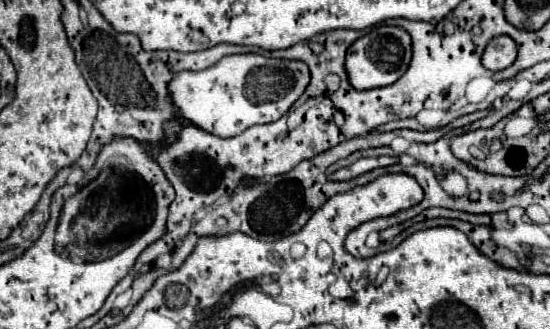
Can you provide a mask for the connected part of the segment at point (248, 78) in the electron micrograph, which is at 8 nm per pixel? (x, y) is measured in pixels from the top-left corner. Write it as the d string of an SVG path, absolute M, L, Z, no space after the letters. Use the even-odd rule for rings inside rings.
M257 53L227 55L219 63L203 71L177 71L167 85L169 97L171 97L173 107L177 109L177 115L165 123L163 145L171 145L173 141L177 141L177 133L181 131L183 123L189 123L217 137L235 137L243 133L247 127L253 127L257 123L277 121L283 113L289 111L289 107L299 99L299 95L305 91L307 85L309 85L309 69L305 63L287 61L287 59L271 59Z

